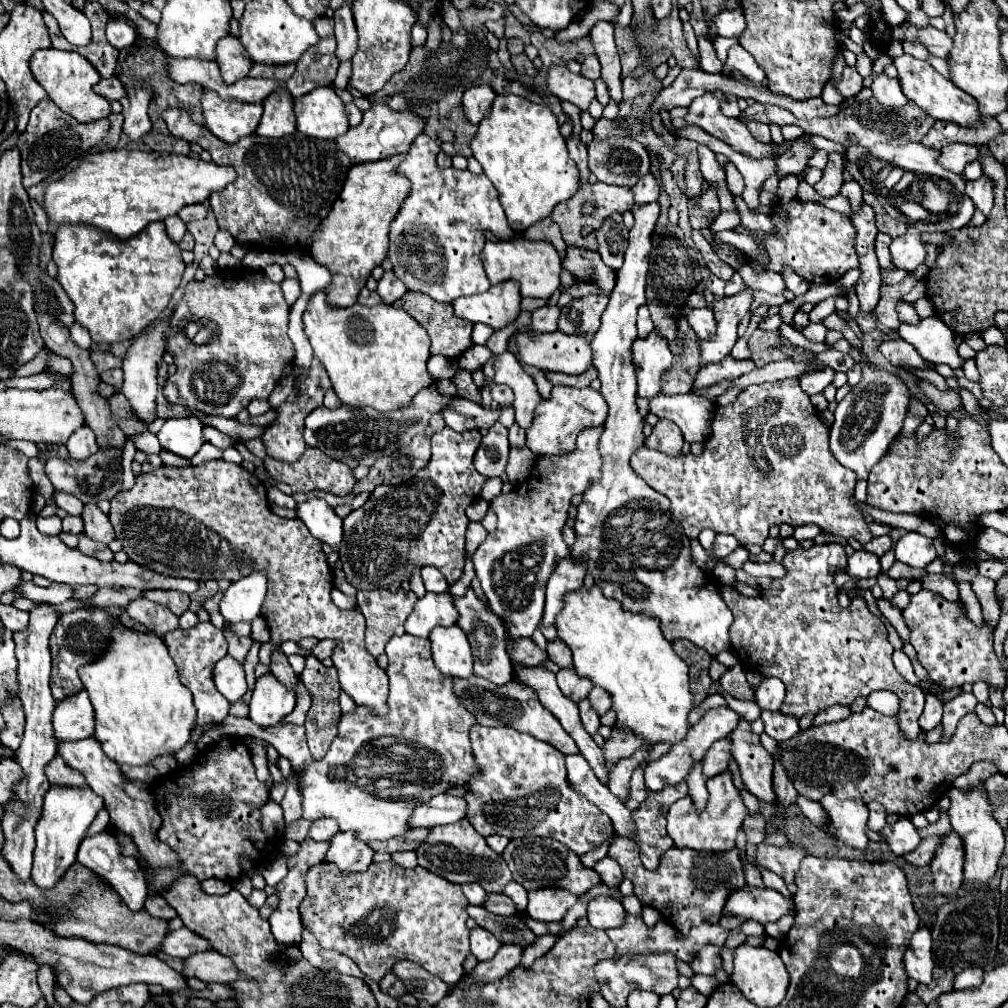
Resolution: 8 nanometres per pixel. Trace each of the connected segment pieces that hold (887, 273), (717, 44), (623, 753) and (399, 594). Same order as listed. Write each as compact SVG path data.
M896 268L892 270L881 270L882 281L888 285L900 283L908 274L905 270Z
M717 36L720 38L715 38L713 42L714 49L716 51L717 57L725 63L727 60L727 53L732 44L738 43L738 38L721 38L722 36Z
M612 726L612 734L606 740L606 744L602 746L608 772L616 764L616 758L628 758L628 754L632 754L632 750L636 750L636 746L640 746L640 738L636 738L636 734L620 734L620 730L616 730Z
M358 590L356 594L358 598L358 608L366 618L366 648L372 656L380 656L384 654L384 646L388 644L388 640L396 634L404 632L404 622L408 618L408 614L412 612L412 606L416 604L416 594L414 592L406 592L406 590Z

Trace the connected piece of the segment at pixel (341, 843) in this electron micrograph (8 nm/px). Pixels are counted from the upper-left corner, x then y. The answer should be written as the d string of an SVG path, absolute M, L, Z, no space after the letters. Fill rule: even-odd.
M338 832L330 840L330 850L326 854L326 862L340 866L340 870L364 872L372 864L374 850L356 838L352 832Z

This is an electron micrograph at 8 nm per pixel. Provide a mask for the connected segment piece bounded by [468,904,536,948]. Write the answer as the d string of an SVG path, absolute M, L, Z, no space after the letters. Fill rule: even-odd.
M468 906L468 916L472 920L476 920L476 924L480 928L490 930L502 944L518 944L522 948L526 948L528 944L534 942L534 934L532 930L526 928L524 920L518 916L496 916L496 914L488 914L482 906Z

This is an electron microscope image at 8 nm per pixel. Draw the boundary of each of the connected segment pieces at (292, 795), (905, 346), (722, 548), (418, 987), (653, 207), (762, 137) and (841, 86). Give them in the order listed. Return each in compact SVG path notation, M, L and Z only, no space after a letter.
M290 774L286 778L286 794L284 794L284 800L280 806L284 810L286 824L290 824L302 816L302 802L300 802L300 788L296 786L296 774Z
M898 338L898 340L888 340L888 342L882 342L880 346L878 346L878 350L894 364L894 366L898 366L898 368L912 368L914 369L934 369L935 365L930 364L930 362L926 362L908 342L904 342L902 338Z
M718 534L716 540L714 540L714 548L712 548L712 552L714 552L718 558L724 558L724 556L728 556L734 548L738 548L738 540L736 540L734 536Z
M410 960L396 962L392 966L392 972L404 982L408 994L412 994L416 1000L426 1000L430 1006L434 1006L450 990L450 986L444 984L440 978L432 976L422 966Z
M652 202L646 206L632 206L634 214L634 226L628 236L628 250L624 256L622 268L616 272L616 286L610 294L610 302L602 314L602 324L596 336L592 338L592 356L594 366L600 372L600 394L604 396L608 404L608 418L604 422L604 432L600 438L600 452L604 460L602 478L592 484L592 488L584 494L584 502L578 506L576 516L576 544L574 544L574 556L582 558L580 554L590 554L588 560L588 572L594 576L596 584L602 588L612 588L612 598L620 600L622 606L630 612L642 612L652 618L660 620L660 628L664 632L666 640L678 640L686 638L698 648L704 648L710 656L716 656L722 650L730 650L730 624L732 624L732 612L720 598L718 582L704 576L704 572L692 562L690 556L690 540L684 534L680 522L670 512L670 500L650 488L630 466L630 456L644 444L644 420L638 414L636 406L636 368L632 364L632 342L636 336L636 310L646 302L644 300L644 286L648 276L648 260L652 250L652 230L656 226L656 220L660 216L660 204Z
M751 121L746 122L746 126L756 140L760 140L760 142L772 142L771 133L767 124Z
M846 66L840 80L834 82L834 88L844 96L844 98L850 98L850 96L856 96L860 90L862 90L862 78L860 74L856 72L856 68L850 68Z

